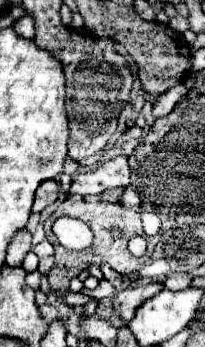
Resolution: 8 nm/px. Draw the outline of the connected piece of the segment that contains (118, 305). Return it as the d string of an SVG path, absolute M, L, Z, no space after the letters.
M154 282L154 284L148 284L148 286L138 286L138 288L128 288L128 290L122 290L122 292L116 292L112 296L112 308L120 314L120 318L124 320L124 324L130 322L130 318L134 316L136 308L152 298L154 294L158 294L162 290L162 284Z

